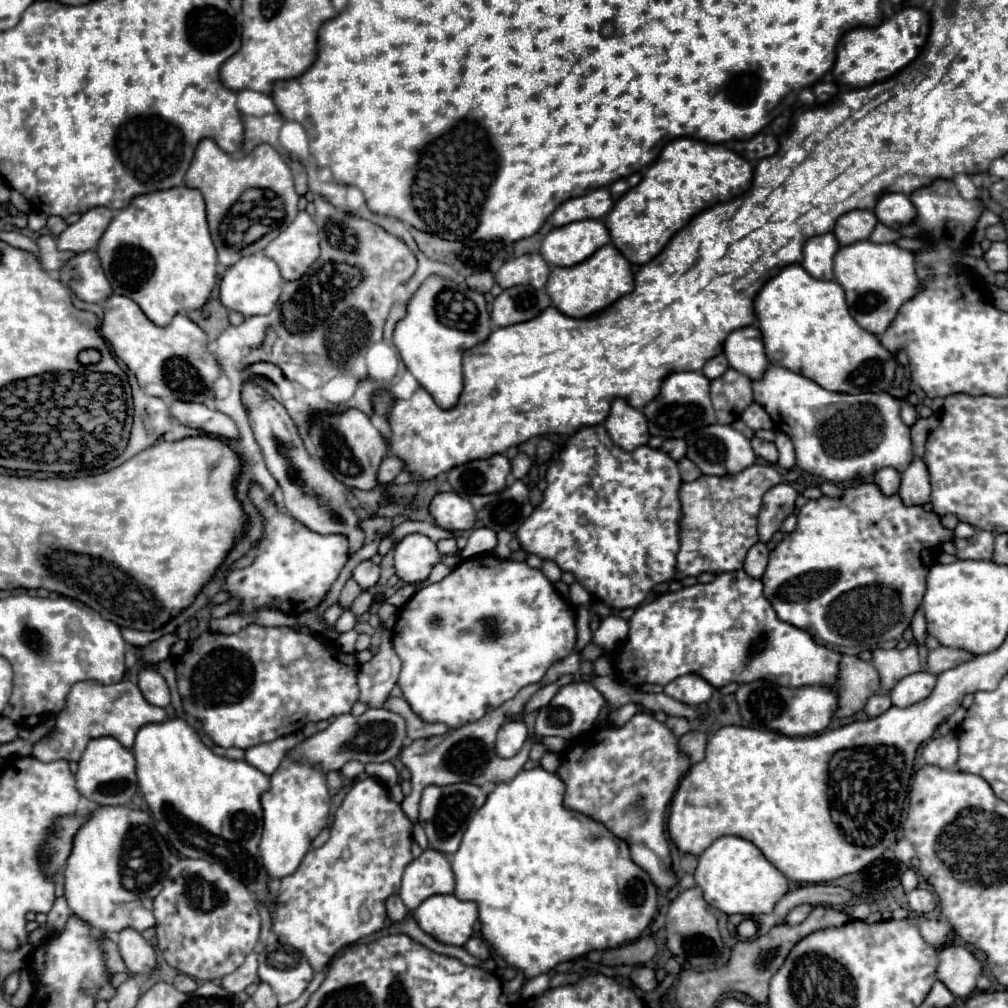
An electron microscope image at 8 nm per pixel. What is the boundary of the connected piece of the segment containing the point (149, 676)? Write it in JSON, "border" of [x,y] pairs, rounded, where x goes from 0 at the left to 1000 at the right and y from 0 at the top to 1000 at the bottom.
{"border":[[[142,662],[138,666],[138,684],[142,688],[142,691],[156,701],[166,701],[170,697],[170,689],[168,689],[168,682],[164,678],[164,674],[152,664],[152,662]]]}

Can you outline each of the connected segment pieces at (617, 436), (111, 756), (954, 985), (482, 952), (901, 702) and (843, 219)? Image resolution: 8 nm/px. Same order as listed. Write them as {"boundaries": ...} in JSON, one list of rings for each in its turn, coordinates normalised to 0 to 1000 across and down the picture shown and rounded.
{"boundaries":[[[[618,396],[606,398],[604,414],[600,416],[600,426],[606,432],[608,439],[616,443],[618,447],[628,447],[630,443],[642,441],[642,416],[638,416],[638,410]]],[[[96,731],[90,733],[84,747],[78,753],[76,763],[76,783],[80,789],[90,793],[92,797],[110,797],[110,799],[126,799],[136,785],[136,769],[134,769],[134,751],[130,743],[124,743],[112,731]]],[[[938,939],[932,943],[930,971],[949,989],[963,989],[969,983],[969,969],[975,957],[958,939]]],[[[467,930],[459,939],[461,939],[467,947],[471,947],[471,949],[475,949],[475,951],[479,951],[479,953],[483,953],[483,949],[485,949],[485,939],[483,939],[475,930]]],[[[912,666],[908,670],[900,670],[890,676],[886,686],[882,688],[884,697],[890,701],[902,701],[912,693],[918,693],[928,682],[928,670],[920,670],[920,666]]],[[[842,209],[830,217],[826,233],[834,243],[844,243],[862,237],[868,223],[870,217],[866,209]]]]}

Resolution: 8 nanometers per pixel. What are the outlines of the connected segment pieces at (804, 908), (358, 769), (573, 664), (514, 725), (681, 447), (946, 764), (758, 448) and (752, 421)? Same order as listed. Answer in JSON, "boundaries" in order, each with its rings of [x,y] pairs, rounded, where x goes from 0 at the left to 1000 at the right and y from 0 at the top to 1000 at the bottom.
{"boundaries":[[[[791,898],[791,900],[787,900],[787,902],[781,906],[779,916],[783,916],[783,918],[795,916],[795,914],[801,910],[801,904],[805,904],[805,898]]],[[[346,755],[346,757],[342,757],[342,759],[340,759],[338,767],[340,767],[342,771],[350,773],[350,771],[358,769],[358,767],[360,767],[360,763],[362,763],[362,759],[360,759],[360,757],[356,757],[356,755]]],[[[566,648],[564,652],[557,654],[557,656],[551,656],[551,658],[549,658],[549,660],[543,664],[541,672],[539,672],[537,676],[533,676],[533,678],[537,678],[537,682],[541,682],[543,678],[549,678],[549,676],[551,676],[551,674],[555,674],[557,670],[574,668],[574,658],[576,658],[574,648]]],[[[503,713],[493,727],[493,749],[501,753],[509,751],[519,741],[523,731],[525,727],[519,713]]],[[[662,436],[658,441],[656,441],[656,447],[662,449],[666,455],[674,457],[680,453],[680,439],[678,436]]],[[[943,725],[939,729],[930,729],[916,739],[916,753],[922,759],[930,759],[936,763],[943,763],[949,757],[949,729]]],[[[745,436],[745,443],[749,447],[751,453],[759,455],[761,459],[771,459],[771,443],[769,439],[763,439],[763,438],[757,438],[757,436]]],[[[745,400],[737,412],[735,412],[735,418],[745,424],[747,428],[753,428],[753,426],[767,426],[767,420],[765,420],[765,414],[761,412],[761,408],[757,408],[757,404],[753,404],[751,400]]]]}

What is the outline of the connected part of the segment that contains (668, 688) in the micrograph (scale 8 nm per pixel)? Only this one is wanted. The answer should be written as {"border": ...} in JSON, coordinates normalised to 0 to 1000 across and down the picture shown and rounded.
{"border":[[[678,670],[660,680],[660,689],[682,699],[697,699],[705,693],[707,682],[693,670]]]}

